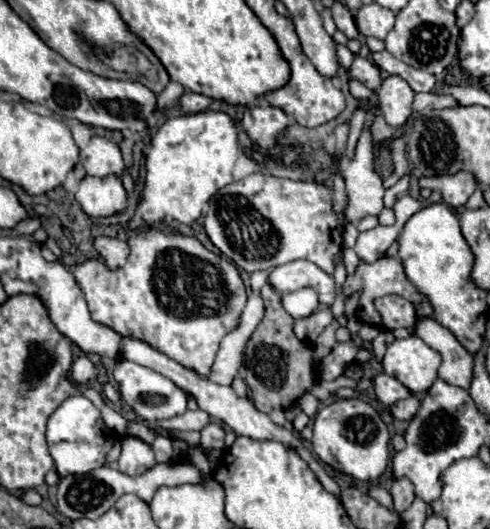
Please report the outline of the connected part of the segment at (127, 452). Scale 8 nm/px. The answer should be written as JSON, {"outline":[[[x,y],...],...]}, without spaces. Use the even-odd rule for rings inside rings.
{"outline":[[[138,437],[122,439],[122,455],[118,459],[118,469],[130,477],[142,475],[152,469],[158,461],[154,459],[154,451],[148,443]]]}

